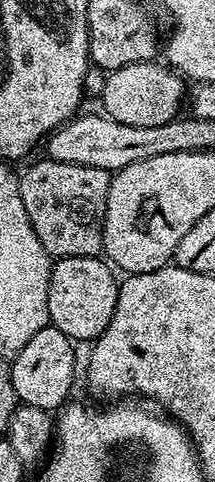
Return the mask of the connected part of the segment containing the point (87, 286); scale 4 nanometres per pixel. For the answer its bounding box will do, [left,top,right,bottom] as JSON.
[48,256,120,343]

